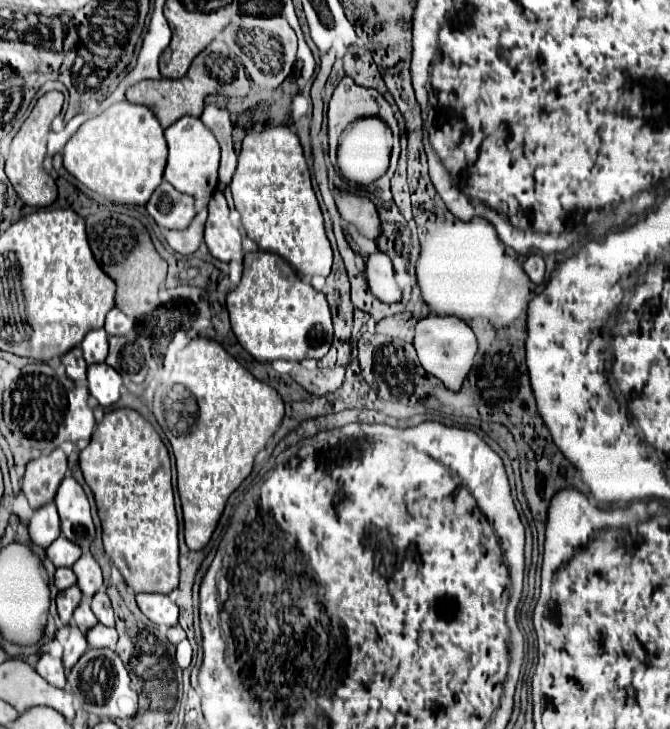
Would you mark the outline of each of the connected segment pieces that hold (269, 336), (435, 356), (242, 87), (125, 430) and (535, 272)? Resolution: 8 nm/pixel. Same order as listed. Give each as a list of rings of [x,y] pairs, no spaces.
[[[247,252],[243,258],[243,276],[235,290],[227,294],[227,310],[231,318],[231,328],[239,340],[239,344],[259,362],[273,362],[277,358],[283,360],[305,360],[305,358],[323,358],[329,352],[333,340],[331,312],[325,300],[325,294],[317,292],[311,284],[305,284],[293,268],[273,252]]]
[[[429,314],[415,324],[415,338],[413,338],[415,350],[419,354],[421,366],[437,376],[449,390],[459,390],[467,372],[471,370],[475,362],[477,352],[477,340],[473,330],[457,316],[435,316]]]
[[[213,40],[199,56],[193,60],[191,68],[183,78],[169,80],[143,80],[139,84],[133,84],[127,88],[125,98],[133,104],[143,104],[155,112],[159,124],[163,128],[171,126],[179,116],[201,116],[203,112],[203,98],[207,94],[223,94],[223,96],[245,96],[249,92],[249,78],[245,74],[245,68],[223,40]]]
[[[115,408],[97,424],[91,442],[79,454],[79,466],[85,482],[95,494],[99,518],[103,524],[103,546],[111,562],[119,568],[125,582],[135,592],[169,594],[179,584],[179,544],[177,544],[177,516],[171,482],[170,454],[155,432],[155,428],[133,408]]]
[[[529,254],[523,262],[523,270],[535,284],[541,284],[545,280],[545,262],[539,254]]]

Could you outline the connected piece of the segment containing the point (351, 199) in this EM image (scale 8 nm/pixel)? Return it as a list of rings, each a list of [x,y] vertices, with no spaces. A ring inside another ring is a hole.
[[[337,192],[337,206],[343,220],[353,222],[359,228],[359,232],[365,234],[369,240],[375,240],[379,236],[379,216],[369,198]]]

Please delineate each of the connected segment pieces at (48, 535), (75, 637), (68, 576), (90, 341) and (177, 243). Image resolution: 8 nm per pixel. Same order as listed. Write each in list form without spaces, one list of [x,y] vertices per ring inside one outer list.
[[[51,502],[51,504],[35,510],[35,514],[31,518],[31,524],[29,524],[31,542],[35,546],[47,548],[51,542],[55,542],[59,538],[59,534],[61,534],[61,530],[59,530],[59,514],[57,514],[55,504]]]
[[[67,624],[67,626],[59,628],[55,638],[63,646],[63,666],[69,672],[77,664],[77,660],[85,654],[87,640],[85,640],[85,636],[81,634],[81,630],[75,624]]]
[[[57,568],[57,572],[55,572],[55,586],[57,586],[57,590],[67,590],[75,582],[77,582],[77,578],[75,578],[71,568]]]
[[[91,330],[83,342],[81,342],[81,348],[83,348],[83,356],[85,356],[85,362],[87,364],[97,364],[97,362],[105,362],[105,356],[107,356],[107,334],[105,330]]]
[[[207,210],[199,212],[193,218],[191,226],[185,230],[165,230],[165,240],[179,254],[193,254],[199,248],[199,244],[203,242],[205,218],[207,218]]]

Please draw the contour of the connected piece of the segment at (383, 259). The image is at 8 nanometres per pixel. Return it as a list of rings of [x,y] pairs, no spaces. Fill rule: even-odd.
[[[373,252],[365,262],[365,280],[369,290],[383,302],[397,302],[401,298],[401,290],[393,280],[393,266],[387,254]]]

